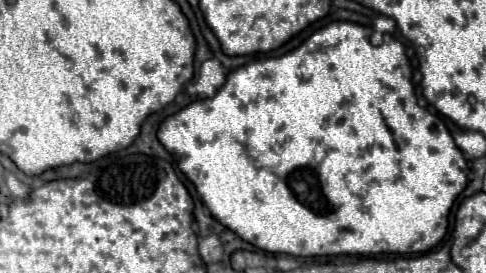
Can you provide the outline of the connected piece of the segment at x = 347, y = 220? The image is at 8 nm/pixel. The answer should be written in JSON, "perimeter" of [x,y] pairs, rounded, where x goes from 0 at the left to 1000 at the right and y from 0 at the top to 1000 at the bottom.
{"perimeter":[[[681,81],[644,117],[623,161],[582,205],[545,212],[471,264],[467,300],[447,330],[438,359],[401,366],[364,418],[344,425],[323,476],[323,505],[344,542],[344,557],[360,571],[368,623],[397,667],[405,711],[414,718],[438,799],[533,916],[599,938],[862,930],[887,916],[912,879],[928,755],[961,674],[965,608],[907,432],[883,418],[858,381],[842,278],[846,249],[833,205],[833,176],[813,132],[788,125],[788,154],[780,168],[767,168],[763,103],[726,81]]]}

